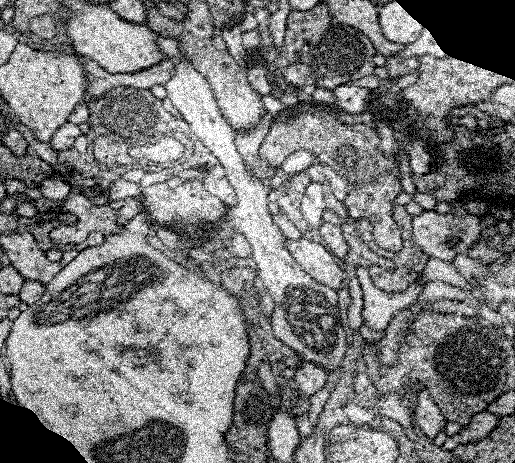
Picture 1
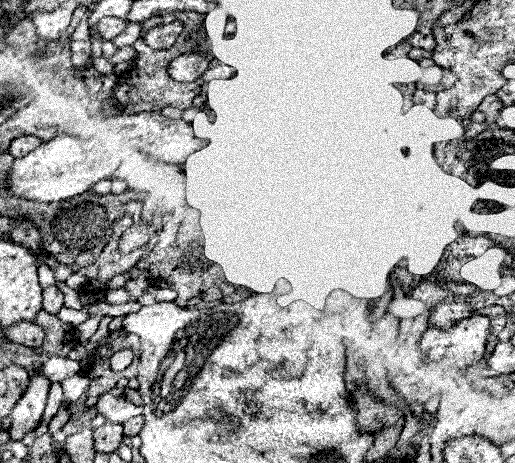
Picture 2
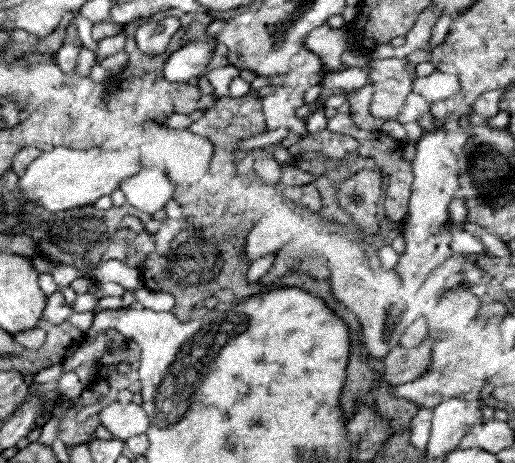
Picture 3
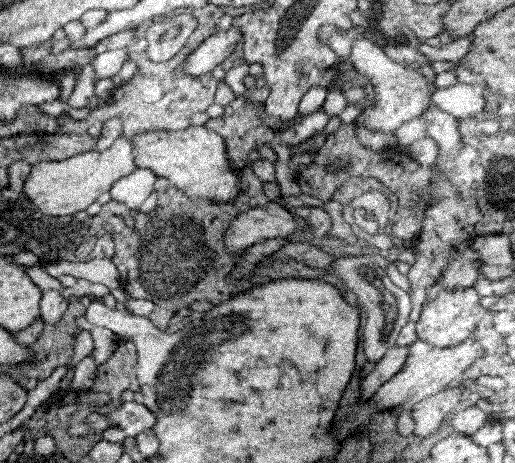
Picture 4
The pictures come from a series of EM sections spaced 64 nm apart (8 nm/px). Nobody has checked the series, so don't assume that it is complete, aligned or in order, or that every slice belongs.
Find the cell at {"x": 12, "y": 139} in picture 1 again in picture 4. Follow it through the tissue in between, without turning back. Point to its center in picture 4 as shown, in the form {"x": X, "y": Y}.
{"x": 33, "y": 332}

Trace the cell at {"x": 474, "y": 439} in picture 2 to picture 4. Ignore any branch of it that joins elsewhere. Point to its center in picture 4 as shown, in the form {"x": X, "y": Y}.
{"x": 456, "y": 455}

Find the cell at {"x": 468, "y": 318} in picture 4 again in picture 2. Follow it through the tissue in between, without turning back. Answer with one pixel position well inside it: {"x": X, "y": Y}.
{"x": 443, "y": 316}

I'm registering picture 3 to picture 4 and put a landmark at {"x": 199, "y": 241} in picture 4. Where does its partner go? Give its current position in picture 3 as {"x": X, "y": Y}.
{"x": 224, "y": 240}

